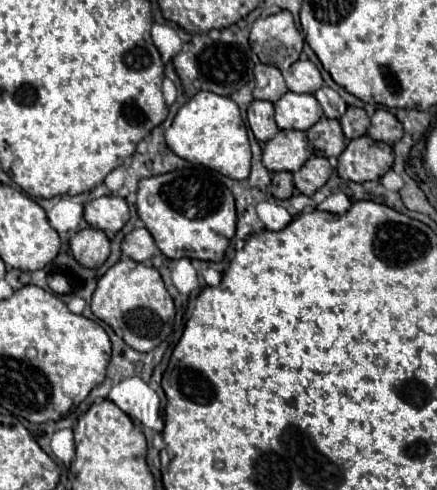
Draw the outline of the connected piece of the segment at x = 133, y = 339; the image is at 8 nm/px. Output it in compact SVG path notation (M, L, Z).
M122 257L100 279L90 301L92 313L108 323L136 351L152 351L160 345L174 325L174 301L164 287L160 273L144 263Z

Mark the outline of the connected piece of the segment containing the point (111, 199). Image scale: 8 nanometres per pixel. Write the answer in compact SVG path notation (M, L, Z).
M106 195L90 201L84 207L84 219L100 231L120 231L130 219L130 209L124 197Z

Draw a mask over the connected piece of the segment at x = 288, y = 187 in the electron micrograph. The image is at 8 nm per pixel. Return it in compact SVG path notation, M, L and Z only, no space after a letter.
M290 171L272 173L272 195L276 199L288 199L294 193L294 181Z

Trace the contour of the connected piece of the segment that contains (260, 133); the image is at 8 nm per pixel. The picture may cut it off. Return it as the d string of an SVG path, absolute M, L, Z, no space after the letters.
M252 101L248 107L248 125L260 143L272 139L278 133L274 105L270 101Z

